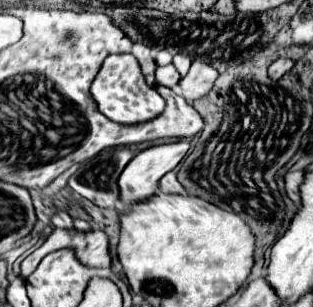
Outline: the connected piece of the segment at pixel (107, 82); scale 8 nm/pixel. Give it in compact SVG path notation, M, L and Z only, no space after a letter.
M112 54L104 60L92 88L92 98L98 104L100 114L104 114L108 120L116 124L142 124L146 120L156 118L164 110L164 100L158 92L146 86L144 76L140 72L140 64L132 54Z

